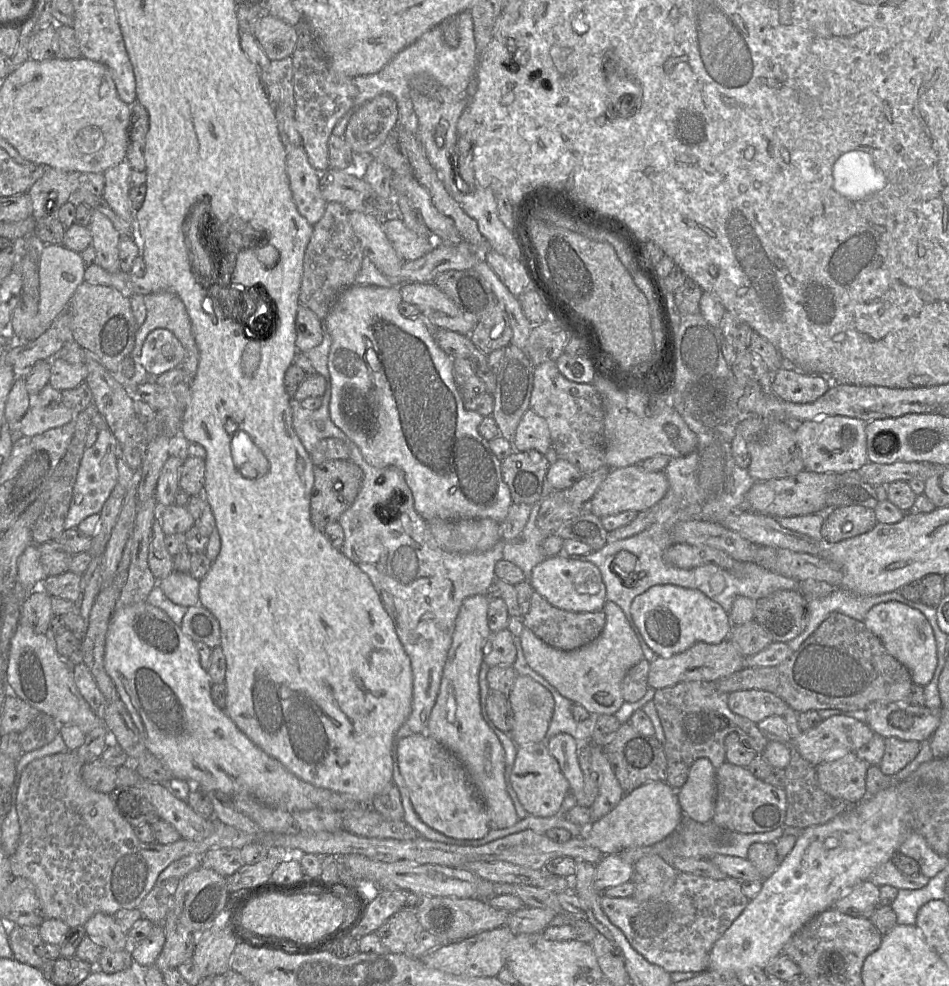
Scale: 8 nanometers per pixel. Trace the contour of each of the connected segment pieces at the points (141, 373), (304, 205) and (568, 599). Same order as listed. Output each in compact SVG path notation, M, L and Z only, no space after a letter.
M161 291L144 296L144 303L147 310L147 316L136 333L135 345L130 353L130 357L135 362L135 374L129 380L125 380L121 377L119 378L119 382L123 383L126 392L134 400L139 400L136 398L136 389L138 385L151 380L151 376L146 372L142 364L140 364L140 355L146 337L153 330L167 329L180 341L185 349L185 358L179 367L186 373L187 377L190 377L190 380L197 371L199 361L198 348L191 330L191 321L183 301L172 292Z
M302 145L287 151L286 169L297 210L314 226L323 217L327 206L321 192L321 173L310 164Z
M558 554L546 557L537 564L528 579L533 590L552 606L572 612L596 612L603 610L606 588L596 565L589 561Z

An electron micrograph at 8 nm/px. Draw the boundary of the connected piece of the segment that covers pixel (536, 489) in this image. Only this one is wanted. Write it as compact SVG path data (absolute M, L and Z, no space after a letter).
M537 451L512 452L501 463L502 478L510 490L512 502L532 506L541 501L549 466L547 457Z

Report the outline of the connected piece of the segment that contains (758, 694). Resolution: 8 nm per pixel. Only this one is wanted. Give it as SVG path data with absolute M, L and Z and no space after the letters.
M739 690L729 694L729 709L758 723L770 716L783 716L789 705L777 695L765 690Z

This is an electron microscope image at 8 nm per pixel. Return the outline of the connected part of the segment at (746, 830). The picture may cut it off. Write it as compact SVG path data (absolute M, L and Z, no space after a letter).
M724 762L715 771L716 777L716 801L713 823L729 832L744 834L770 832L785 826L784 821L787 810L787 797L784 788L777 788L767 782L754 777L747 767L741 767L729 762Z

